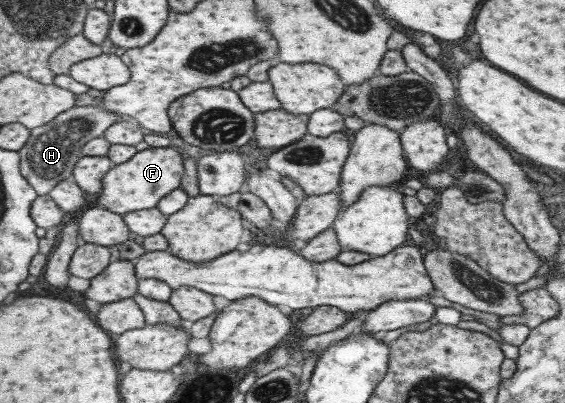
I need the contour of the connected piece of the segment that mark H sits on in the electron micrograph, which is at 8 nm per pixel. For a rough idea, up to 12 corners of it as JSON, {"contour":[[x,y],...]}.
{"contour":[[70,107],[29,131],[19,171],[37,196],[71,170],[79,148],[127,117]]}

